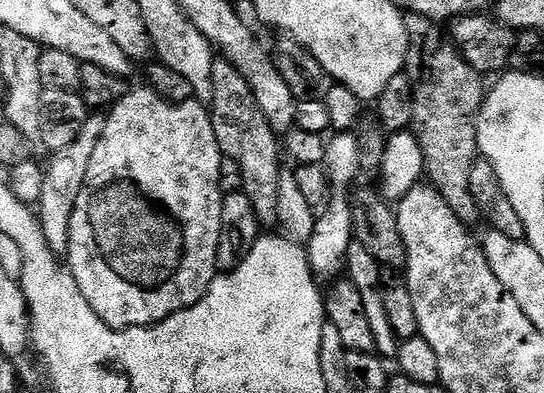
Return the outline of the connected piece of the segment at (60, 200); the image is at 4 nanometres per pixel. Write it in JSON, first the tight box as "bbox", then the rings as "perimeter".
{"bbox":[38,113,106,256],"perimeter":[[[93,113],[86,120],[82,132],[70,144],[55,151],[52,159],[46,162],[44,183],[42,184],[42,200],[38,203],[38,217],[42,224],[42,232],[46,232],[46,244],[57,256],[67,255],[70,244],[70,216],[74,212],[74,204],[78,204],[78,192],[86,184],[86,172],[90,172],[90,159],[94,156],[94,148],[98,148],[98,140],[104,131],[106,118],[103,113]]]}

